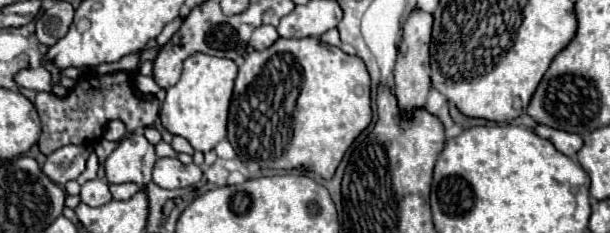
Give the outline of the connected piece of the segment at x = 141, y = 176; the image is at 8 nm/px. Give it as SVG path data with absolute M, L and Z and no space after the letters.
M132 133L106 159L106 179L118 185L136 183L146 187L152 181L154 161L154 145L150 145L142 133Z

